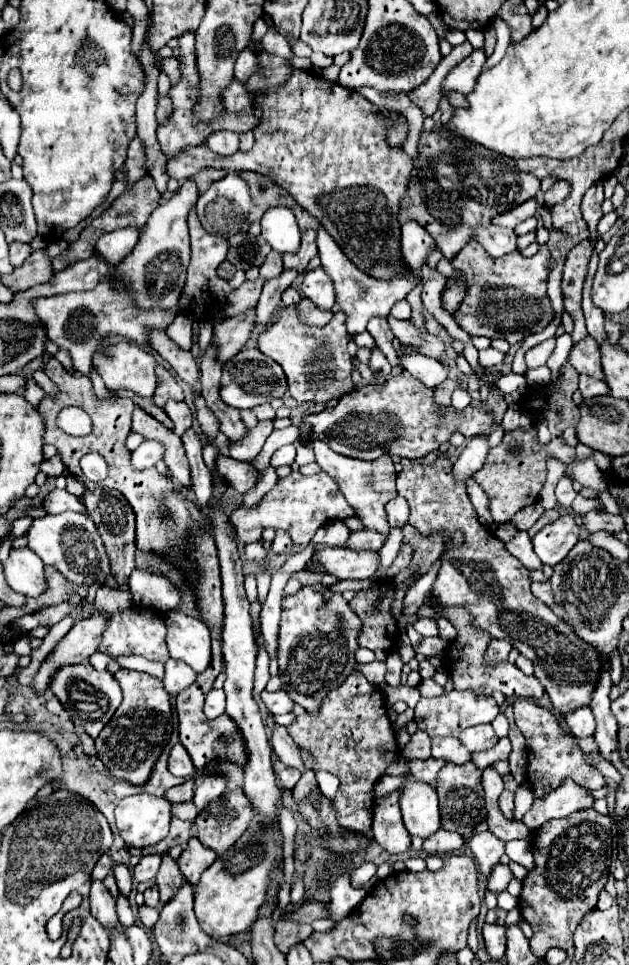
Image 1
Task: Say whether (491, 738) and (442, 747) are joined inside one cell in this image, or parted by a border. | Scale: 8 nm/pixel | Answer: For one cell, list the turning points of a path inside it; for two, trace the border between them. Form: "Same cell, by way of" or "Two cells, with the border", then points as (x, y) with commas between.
Two cells, with the border (458, 738), (461, 741), (461, 744), (463, 744), (463, 746), (466, 746), (472, 753)

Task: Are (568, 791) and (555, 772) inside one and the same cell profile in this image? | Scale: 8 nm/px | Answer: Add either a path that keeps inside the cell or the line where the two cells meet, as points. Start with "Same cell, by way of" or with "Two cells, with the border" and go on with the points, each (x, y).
Two cells, with the border (536, 797), (544, 799), (549, 792), (556, 790), (565, 778), (573, 779), (579, 786), (584, 786), (590, 791)

